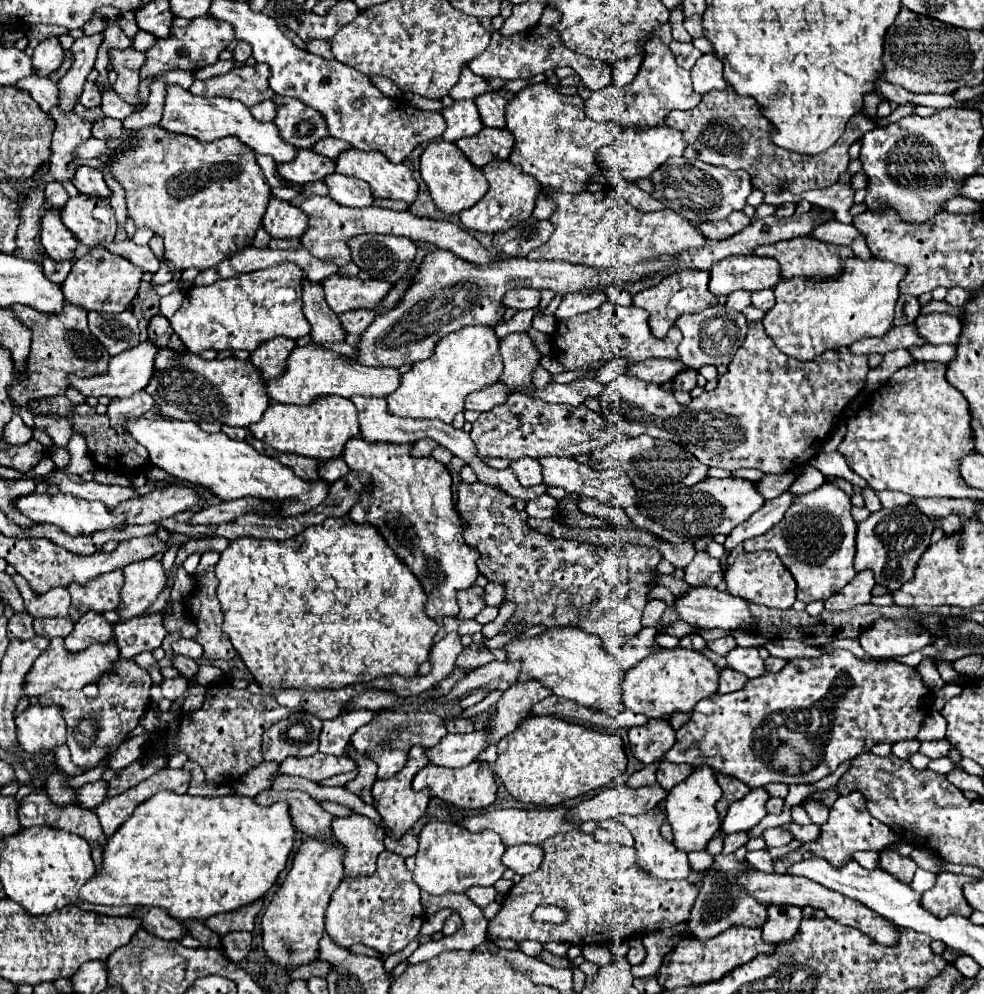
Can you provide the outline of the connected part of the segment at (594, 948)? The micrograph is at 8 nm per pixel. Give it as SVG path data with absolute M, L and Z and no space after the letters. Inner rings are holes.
M584 945L582 954L587 961L598 966L607 965L612 961L611 953L606 945Z

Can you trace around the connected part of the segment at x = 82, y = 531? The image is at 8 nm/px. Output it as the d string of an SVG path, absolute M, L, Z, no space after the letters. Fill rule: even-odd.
M30 493L30 495L22 495L14 501L14 507L28 517L34 523L50 523L60 527L62 531L66 531L68 535L92 535L94 531L104 531L104 529L122 529L126 527L126 523L122 523L122 515L114 515L110 513L102 503L98 501L86 501L86 499L78 499L70 493Z

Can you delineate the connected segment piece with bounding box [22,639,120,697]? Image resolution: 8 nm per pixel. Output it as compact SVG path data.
M52 639L48 649L34 661L32 669L28 671L26 679L24 679L24 689L22 689L22 697L40 697L42 693L50 691L50 689L82 689L88 683L96 683L98 675L102 675L102 671L110 671L110 667L114 667L114 663L118 661L118 647L114 641L104 643L104 645L94 645L88 647L86 651L80 653L70 653L64 647L64 639Z

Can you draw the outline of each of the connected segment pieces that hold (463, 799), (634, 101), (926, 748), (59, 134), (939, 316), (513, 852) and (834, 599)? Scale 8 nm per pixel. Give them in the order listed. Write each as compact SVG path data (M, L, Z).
M474 761L462 769L444 769L444 767L434 767L434 765L426 765L424 769L420 769L412 781L412 789L414 791L422 791L428 789L432 795L436 795L442 801L448 801L460 809L482 809L482 807L490 807L496 801L496 781L494 781L494 773L488 767L488 763L484 761Z
M650 37L646 43L646 57L640 65L638 75L632 83L618 87L610 83L608 87L594 91L586 99L586 115L594 121L614 121L620 123L620 127L656 127L664 123L666 115L674 109L690 109L700 103L702 95L692 89L689 71L679 68L674 61L674 55L670 55L668 45L664 45L658 37Z
M942 739L942 741L930 741L930 743L926 741L926 743L920 745L920 753L924 753L924 755L930 757L930 759L946 757L948 751L950 751L950 743L948 743L946 739Z
M54 105L48 113L56 121L56 129L52 135L52 155L50 155L50 175L58 183L72 181L76 169L68 169L72 161L76 161L74 151L90 139L92 121L76 115L74 111L66 113L60 105Z
M926 313L920 315L916 321L916 331L926 339L926 343L940 345L940 343L958 343L962 321L950 313Z
M516 845L508 847L504 853L504 865L518 875L530 875L538 871L542 863L542 849L538 845Z
M868 571L856 573L856 577L842 591L834 593L826 601L826 609L828 611L846 611L846 609L852 609L856 605L870 603L874 585L876 585L874 583L874 575L870 575Z

